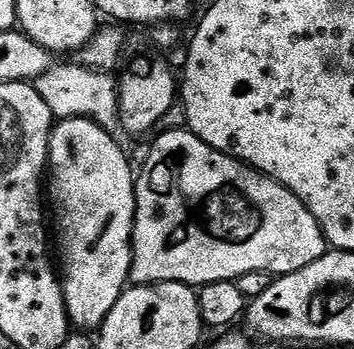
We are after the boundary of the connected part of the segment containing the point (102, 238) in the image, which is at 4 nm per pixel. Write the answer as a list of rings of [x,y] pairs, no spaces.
[[[65,118],[63,120],[57,121],[55,125],[52,127],[52,135],[50,136],[50,144],[48,145],[48,170],[50,171],[50,182],[52,178],[52,206],[50,202],[50,210],[56,213],[56,234],[54,230],[54,238],[60,241],[60,258],[64,261],[64,270],[62,266],[62,285],[64,287],[64,307],[66,308],[66,312],[68,313],[68,321],[71,323],[73,327],[76,326],[80,330],[92,330],[91,332],[99,331],[100,326],[106,320],[106,316],[110,312],[110,308],[114,308],[114,304],[118,304],[118,300],[120,299],[120,295],[124,293],[126,287],[130,282],[130,275],[132,272],[132,229],[134,228],[134,224],[136,223],[136,178],[134,177],[134,166],[132,170],[132,166],[128,163],[128,158],[124,155],[124,150],[122,147],[116,143],[117,139],[113,137],[113,135],[108,134],[105,130],[99,126],[98,124],[94,124],[89,118]]]

